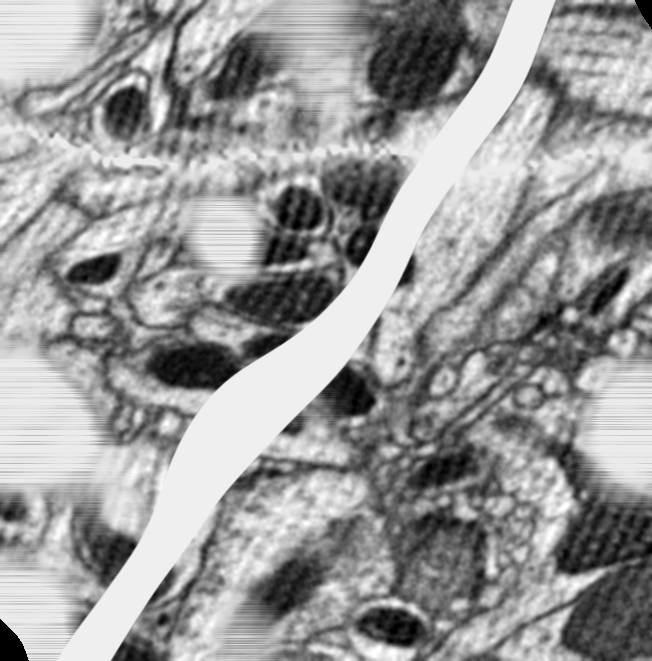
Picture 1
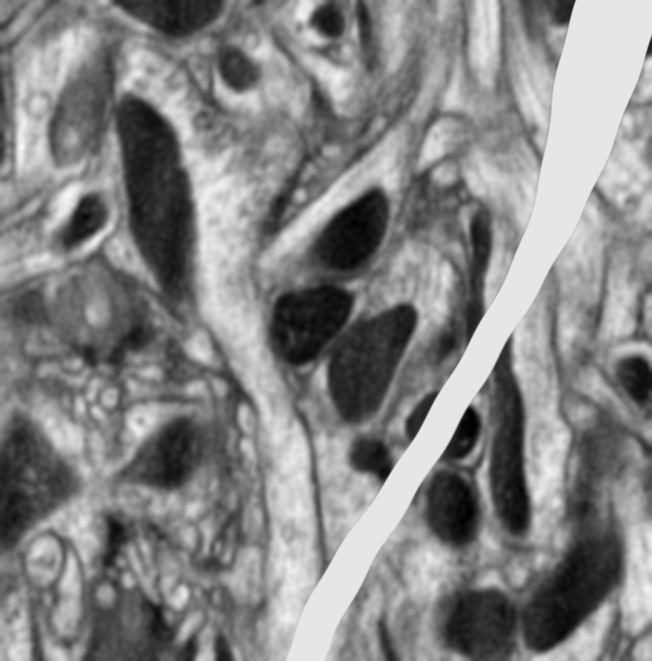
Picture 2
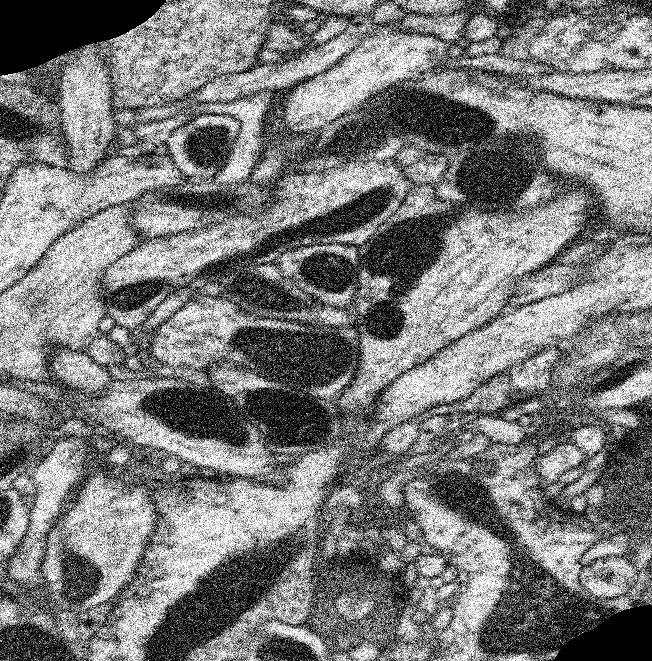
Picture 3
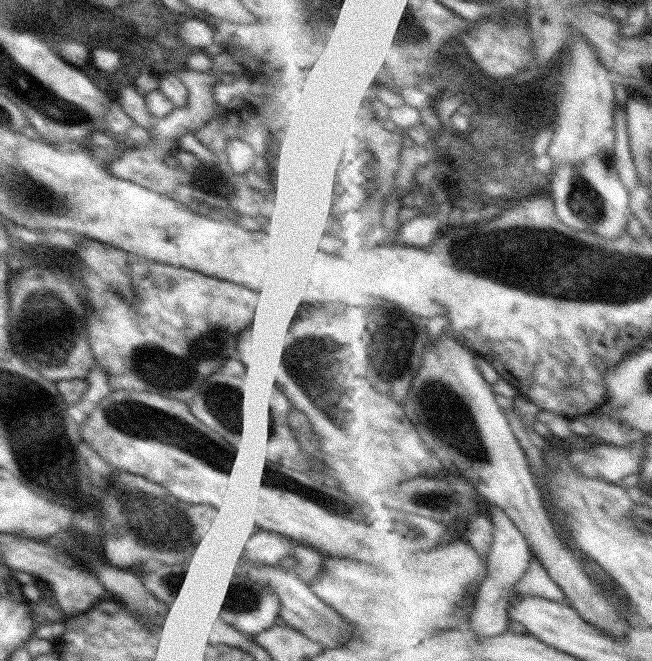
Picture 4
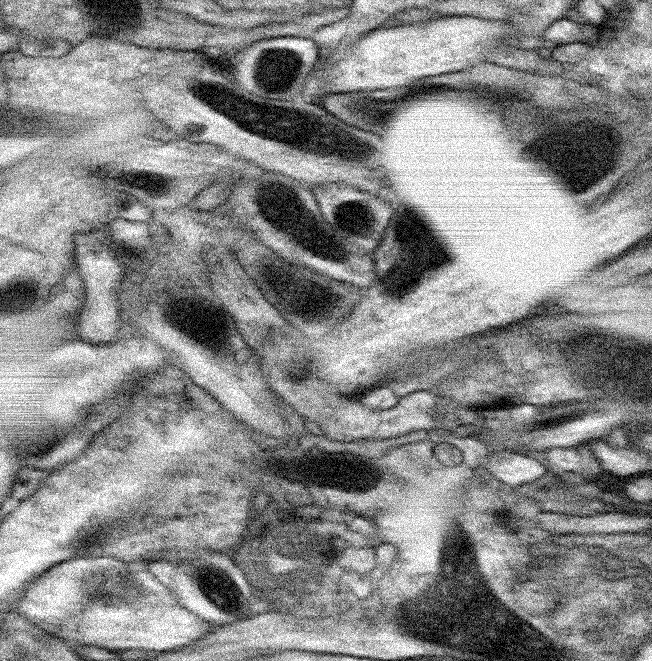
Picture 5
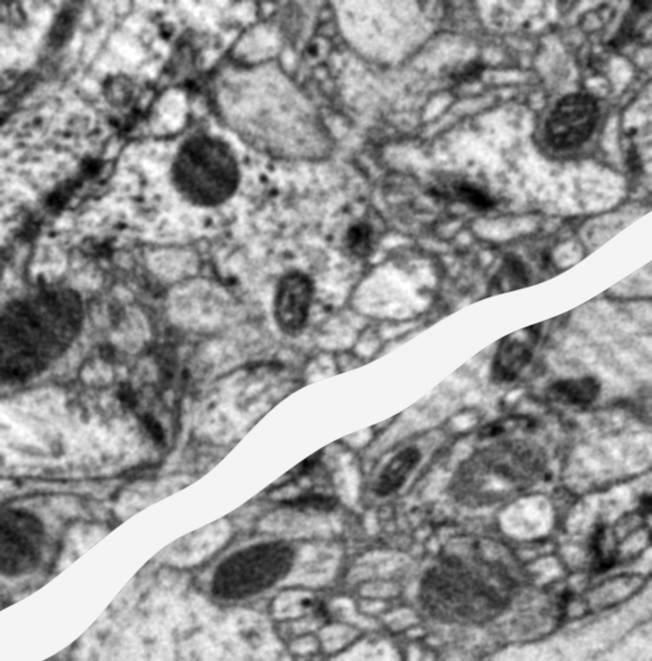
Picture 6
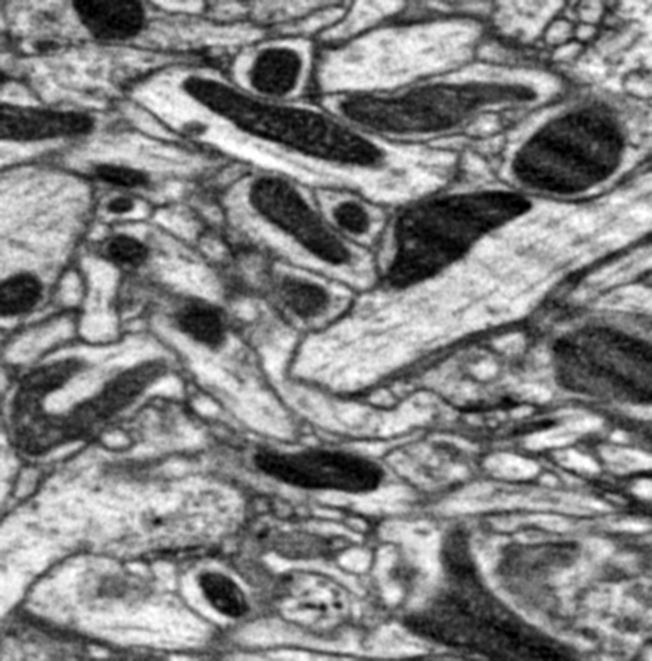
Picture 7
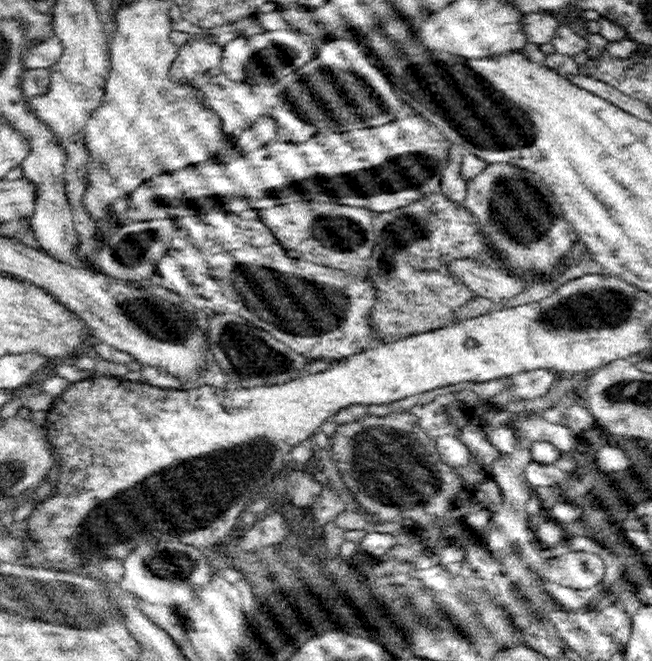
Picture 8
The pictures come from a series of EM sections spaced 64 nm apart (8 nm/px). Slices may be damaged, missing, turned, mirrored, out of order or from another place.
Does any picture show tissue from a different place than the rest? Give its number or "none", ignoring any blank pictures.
6

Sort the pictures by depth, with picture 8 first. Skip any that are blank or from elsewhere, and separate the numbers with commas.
8, 4, 2, 3, 1, 5, 7

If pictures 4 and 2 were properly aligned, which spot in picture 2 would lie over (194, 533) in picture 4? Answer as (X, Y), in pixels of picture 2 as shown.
(595, 411)

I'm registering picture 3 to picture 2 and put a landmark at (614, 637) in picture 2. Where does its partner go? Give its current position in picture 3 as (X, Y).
(456, 62)

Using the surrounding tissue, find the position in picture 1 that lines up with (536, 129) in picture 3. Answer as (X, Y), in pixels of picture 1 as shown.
(445, 23)

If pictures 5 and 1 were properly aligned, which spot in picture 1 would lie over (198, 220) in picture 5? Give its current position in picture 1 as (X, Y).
(153, 284)

